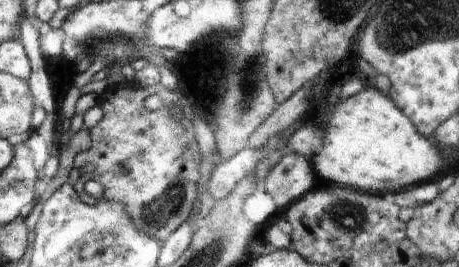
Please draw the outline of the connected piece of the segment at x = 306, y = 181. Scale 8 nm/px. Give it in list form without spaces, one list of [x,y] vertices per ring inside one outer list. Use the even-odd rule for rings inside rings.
[[[284,154],[269,170],[262,187],[271,194],[277,207],[285,208],[319,183],[310,161],[297,154]]]

